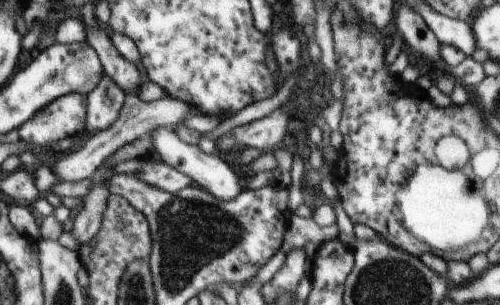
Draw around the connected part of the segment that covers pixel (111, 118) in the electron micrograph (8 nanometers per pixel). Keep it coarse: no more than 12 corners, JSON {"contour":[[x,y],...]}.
{"contour":[[110,76],[89,95],[86,130],[109,130],[127,93]]}

